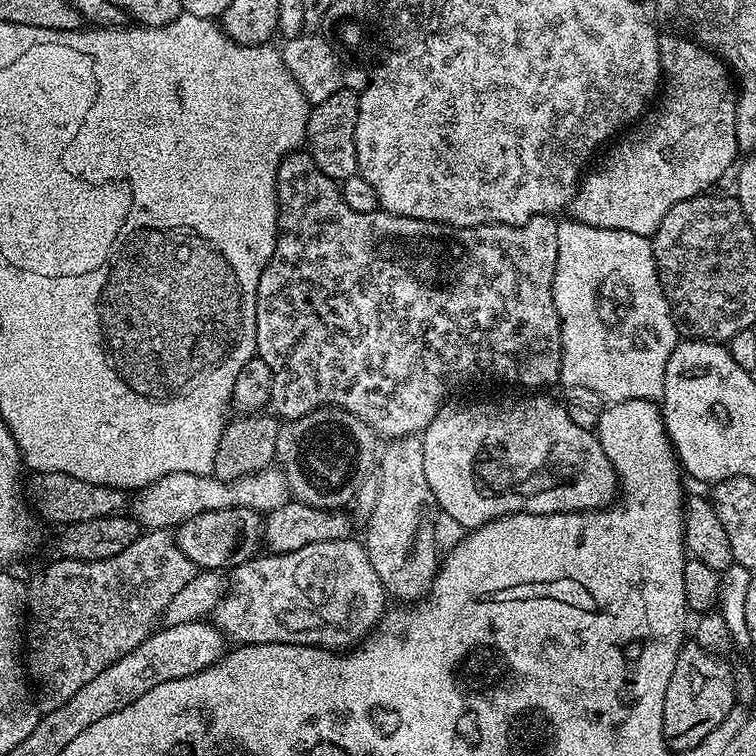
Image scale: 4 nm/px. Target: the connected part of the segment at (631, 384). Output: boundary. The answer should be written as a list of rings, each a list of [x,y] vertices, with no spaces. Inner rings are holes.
[[[571,218],[561,219],[558,223],[558,262],[552,287],[554,306],[560,319],[560,345],[562,346],[562,366],[559,383],[565,389],[570,386],[586,386],[586,390],[594,390],[608,404],[617,404],[627,400],[659,401],[663,394],[663,379],[666,378],[666,366],[671,352],[678,343],[676,324],[672,321],[672,311],[664,297],[664,291],[658,278],[658,270],[652,253],[652,242],[649,237],[630,234],[626,230],[606,230],[598,226],[586,226]]]

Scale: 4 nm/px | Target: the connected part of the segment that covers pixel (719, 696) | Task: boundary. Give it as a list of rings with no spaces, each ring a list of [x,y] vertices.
[[[695,642],[685,643],[678,654],[678,662],[674,662],[674,674],[670,674],[670,686],[666,686],[666,702],[662,710],[662,726],[664,727],[664,740],[673,753],[690,750],[698,745],[706,734],[712,730],[730,712],[731,708],[738,704],[738,680],[732,677],[728,664],[715,652],[700,647]]]

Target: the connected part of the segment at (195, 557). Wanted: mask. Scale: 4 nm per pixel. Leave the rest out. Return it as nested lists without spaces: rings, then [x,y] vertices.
[[[223,508],[194,514],[175,529],[176,545],[200,570],[228,570],[253,559],[261,551],[264,521],[252,508]]]

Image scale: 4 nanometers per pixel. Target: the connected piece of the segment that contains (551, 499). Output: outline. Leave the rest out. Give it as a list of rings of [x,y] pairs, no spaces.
[[[551,395],[544,400],[517,399],[500,404],[476,404],[476,408],[448,408],[422,434],[422,459],[437,509],[462,522],[466,530],[481,528],[499,516],[519,512],[558,514],[604,510],[618,496],[616,471],[610,466],[610,458],[606,458],[595,432],[587,432],[570,422],[567,407]]]

